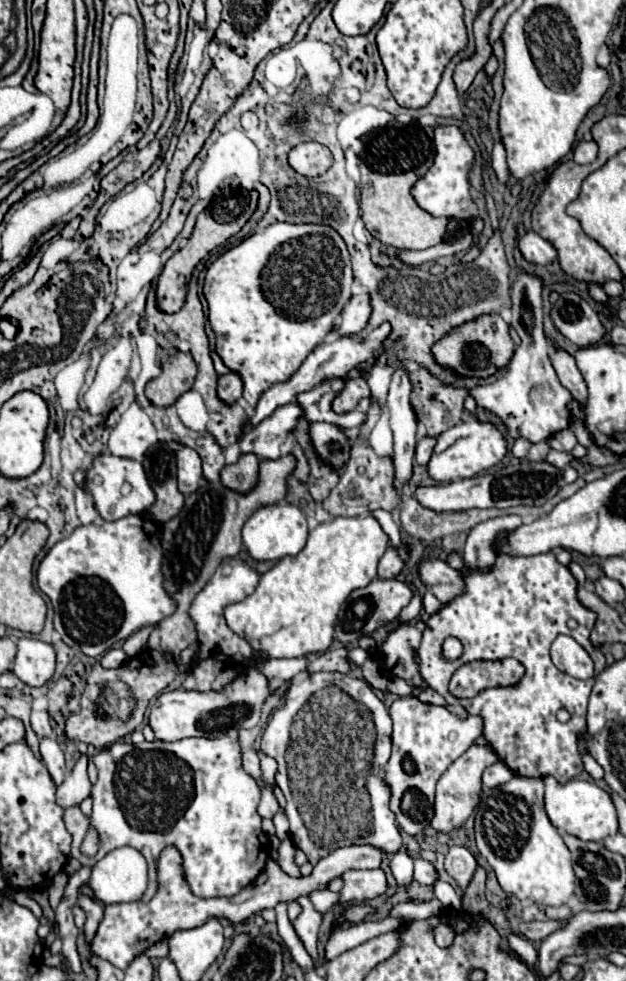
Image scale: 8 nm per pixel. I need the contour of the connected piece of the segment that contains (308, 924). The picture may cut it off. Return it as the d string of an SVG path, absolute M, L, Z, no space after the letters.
M306 896L298 898L296 902L302 906L302 914L300 914L300 916L296 918L296 922L294 922L294 930L296 930L296 934L302 938L308 954L316 960L316 945L319 927L322 924L322 914L314 910L312 902L310 902Z

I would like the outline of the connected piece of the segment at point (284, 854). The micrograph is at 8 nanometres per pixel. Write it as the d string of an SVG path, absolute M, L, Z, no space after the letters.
M288 838L282 840L282 844L280 844L280 848L278 848L278 862L280 862L282 870L284 870L288 876L292 876L292 878L300 878L302 874L300 874L296 862L294 862L294 852L296 852L294 844L292 844Z

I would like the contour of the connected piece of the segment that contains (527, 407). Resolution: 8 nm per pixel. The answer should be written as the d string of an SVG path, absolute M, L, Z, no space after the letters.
M520 272L516 282L512 284L512 320L510 326L522 338L522 344L516 348L512 360L506 364L504 374L484 386L476 386L469 393L478 406L488 410L490 414L500 416L512 438L528 438L530 442L540 442L550 438L558 430L568 428L570 412L566 404L572 400L572 394L558 382L556 370L550 364L548 352L550 342L544 336L542 328L542 280L536 274Z

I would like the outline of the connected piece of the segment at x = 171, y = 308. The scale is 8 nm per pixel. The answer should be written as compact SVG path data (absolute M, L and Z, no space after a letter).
M228 188L226 192L222 192L220 196L216 196L210 202L210 206L198 216L196 228L194 228L188 244L166 262L166 266L158 278L158 308L160 310L172 314L184 306L188 282L190 282L192 272L198 266L198 262L204 260L216 246L224 244L228 238L238 234L242 230L242 226L250 220L250 216L254 214L256 208L258 208L258 192L256 190L244 192L242 188Z

